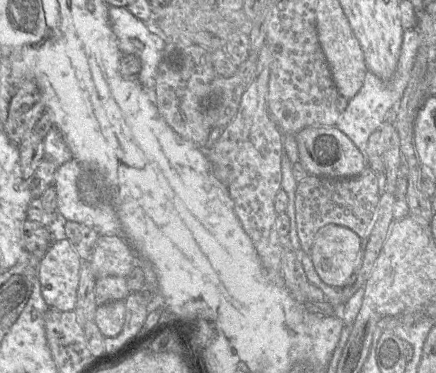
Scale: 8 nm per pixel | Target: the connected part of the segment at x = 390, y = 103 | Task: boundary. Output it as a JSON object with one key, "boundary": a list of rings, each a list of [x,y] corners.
{"boundary":[[[416,27],[404,30],[400,57],[396,70],[389,80],[382,80],[367,71],[365,80],[360,91],[348,102],[348,105],[339,118],[335,127],[343,132],[359,149],[368,166],[367,142],[369,136],[378,130],[386,121],[386,114],[390,110],[398,113],[399,101],[402,98],[405,88],[411,76],[411,70],[419,47],[419,33]]]}

